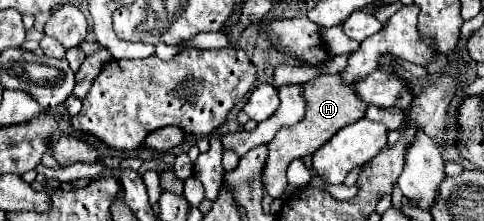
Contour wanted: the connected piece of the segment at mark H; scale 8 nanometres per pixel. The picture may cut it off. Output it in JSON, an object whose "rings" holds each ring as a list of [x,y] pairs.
{"rings":[[[319,75],[311,81],[307,81],[303,85],[303,95],[307,97],[307,113],[305,117],[293,125],[293,127],[283,127],[279,129],[279,133],[275,135],[273,141],[269,141],[269,155],[263,167],[263,189],[267,191],[267,195],[271,195],[273,199],[281,199],[281,195],[287,191],[287,167],[293,159],[301,159],[305,155],[315,153],[325,141],[331,139],[331,135],[335,131],[339,131],[341,127],[359,121],[365,115],[367,103],[363,103],[353,85],[345,85],[341,81],[339,75]]]}

